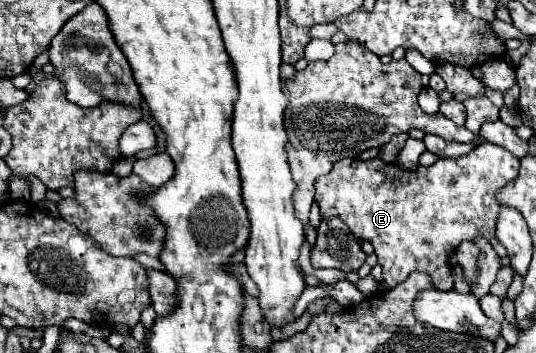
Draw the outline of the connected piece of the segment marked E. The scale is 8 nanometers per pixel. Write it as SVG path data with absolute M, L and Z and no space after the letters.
M478 144L470 154L450 160L442 158L430 168L418 166L416 170L402 170L398 164L386 164L380 158L374 160L342 160L336 162L332 172L318 178L316 182L316 198L320 204L322 218L340 216L346 226L360 240L370 240L374 252L378 256L378 264L382 266L384 282L394 288L402 280L408 278L410 272L422 270L428 272L434 286L440 290L452 290L454 280L448 274L448 258L444 254L452 252L460 242L472 240L474 234L484 234L494 242L494 250L498 254L506 254L506 248L494 238L494 226L498 216L498 200L496 192L502 190L508 182L518 176L520 160L512 156L508 150L498 148L496 144Z

